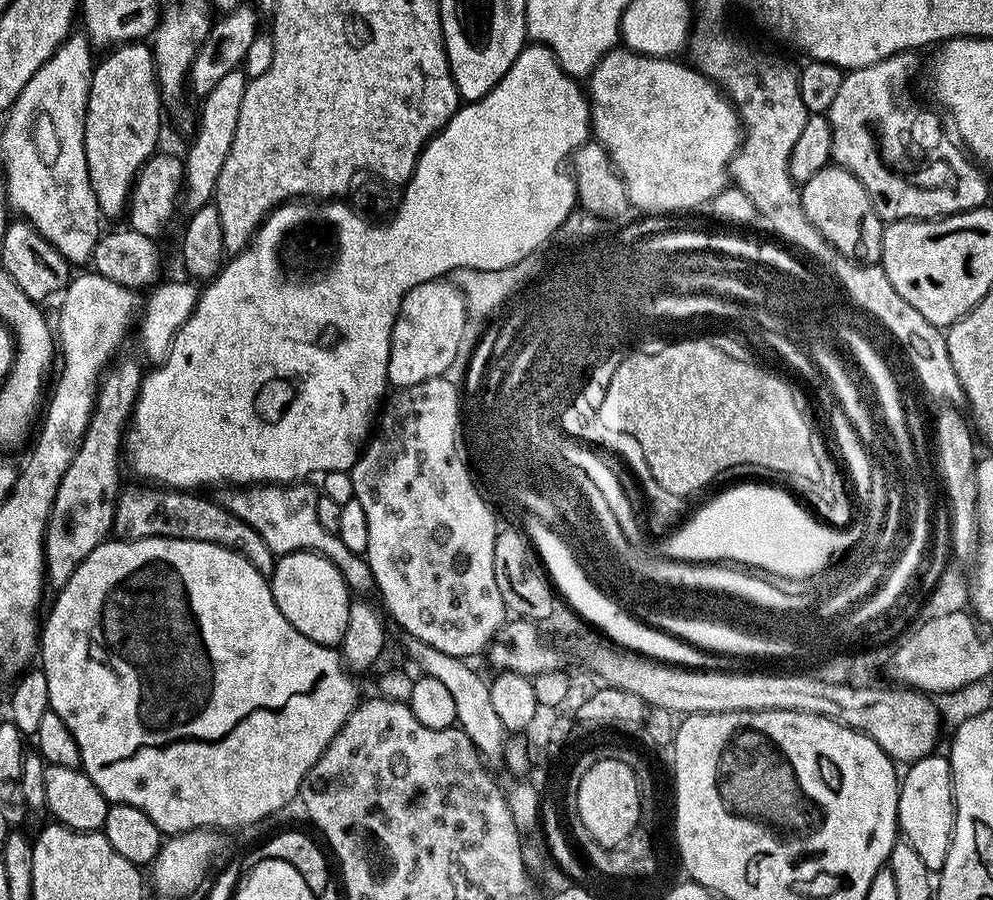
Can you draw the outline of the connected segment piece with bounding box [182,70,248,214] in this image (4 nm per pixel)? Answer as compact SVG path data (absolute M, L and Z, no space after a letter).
M237 70L226 74L210 94L202 98L204 104L200 108L200 120L195 125L196 137L188 148L188 153L183 153L184 162L184 187L182 189L182 208L185 213L191 214L202 206L213 203L218 174L222 174L222 166L226 163L226 154L230 154L230 146L234 143L234 130L238 130L238 110L242 110L242 94L246 94L248 80L243 76L243 71Z

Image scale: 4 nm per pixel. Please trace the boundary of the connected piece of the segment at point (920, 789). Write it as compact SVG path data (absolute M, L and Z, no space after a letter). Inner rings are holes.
M933 754L924 756L921 760L911 761L907 768L908 773L905 776L903 773L900 780L900 797L898 798L896 823L903 839L907 840L910 846L914 846L914 851L922 857L922 862L926 862L926 866L930 871L936 874L944 867L946 854L950 852L952 831L956 821L956 799L952 789L952 764L948 761L947 755Z

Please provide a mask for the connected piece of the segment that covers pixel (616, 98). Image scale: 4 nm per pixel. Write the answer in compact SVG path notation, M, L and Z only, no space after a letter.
M617 46L611 52L606 53L594 66L591 76L586 80L586 95L590 105L590 132L595 143L601 144L612 159L620 177L628 188L628 202L633 209L641 208L644 212L684 212L687 208L696 208L699 204L707 205L730 180L730 165L732 155L740 151L742 143L742 125L740 117L732 101L716 87L713 80L707 80L701 72L687 63L679 64L679 59L665 58L662 56L639 56L637 52L631 52L627 46Z

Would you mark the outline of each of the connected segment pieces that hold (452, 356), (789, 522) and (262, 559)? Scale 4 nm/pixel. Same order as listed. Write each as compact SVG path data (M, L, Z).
M447 279L431 280L410 289L404 296L391 334L387 362L389 383L397 389L409 388L418 382L445 375L457 358L461 344L463 347L469 316L468 301L455 283Z
M751 484L713 495L709 504L701 503L701 508L697 507L687 517L689 520L679 525L680 536L676 540L663 537L662 552L672 552L672 556L736 556L736 562L752 560L757 570L764 574L773 572L776 578L819 577L827 573L835 556L842 555L851 544L861 543L862 532L860 536L855 526L832 527L803 504L804 509L790 493Z
M135 482L129 486L121 487L120 494L116 498L116 509L114 510L114 522L112 523L113 533L122 540L145 540L146 538L154 538L161 536L162 538L174 538L175 540L193 540L194 542L210 542L214 546L222 546L231 552L239 552L242 558L246 558L250 562L250 566L254 566L254 570L258 570L258 574L262 574L265 578L270 578L276 569L277 555L270 550L270 546L266 546L266 542L262 542L262 537L258 535L258 530L254 530L254 526L246 526L246 522L242 522L242 518L238 518L234 514L230 514L228 509L223 504L217 502L215 499L207 500L206 497L200 496L204 494L197 494L192 490L177 490L174 488L166 488L163 486L149 486L144 482Z

